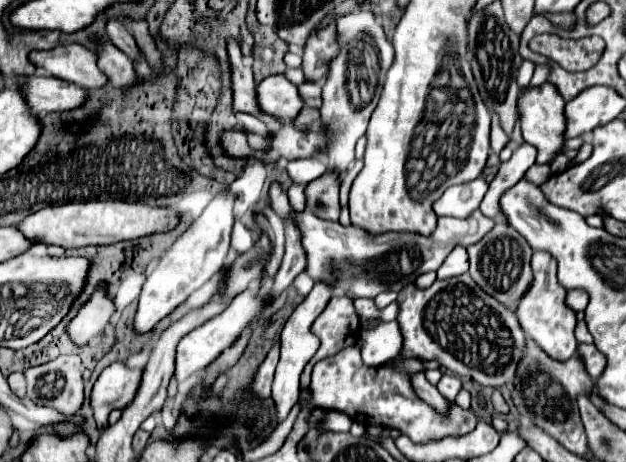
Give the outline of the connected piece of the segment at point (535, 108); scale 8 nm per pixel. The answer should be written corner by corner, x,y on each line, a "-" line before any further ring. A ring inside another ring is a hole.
544,83
536,89
522,89
518,99
520,109
520,123
522,123
522,137
526,143
534,145
538,149
536,163
538,165
550,165
562,151
564,151
564,131
566,131
566,115
564,115
564,99
550,87
550,83

